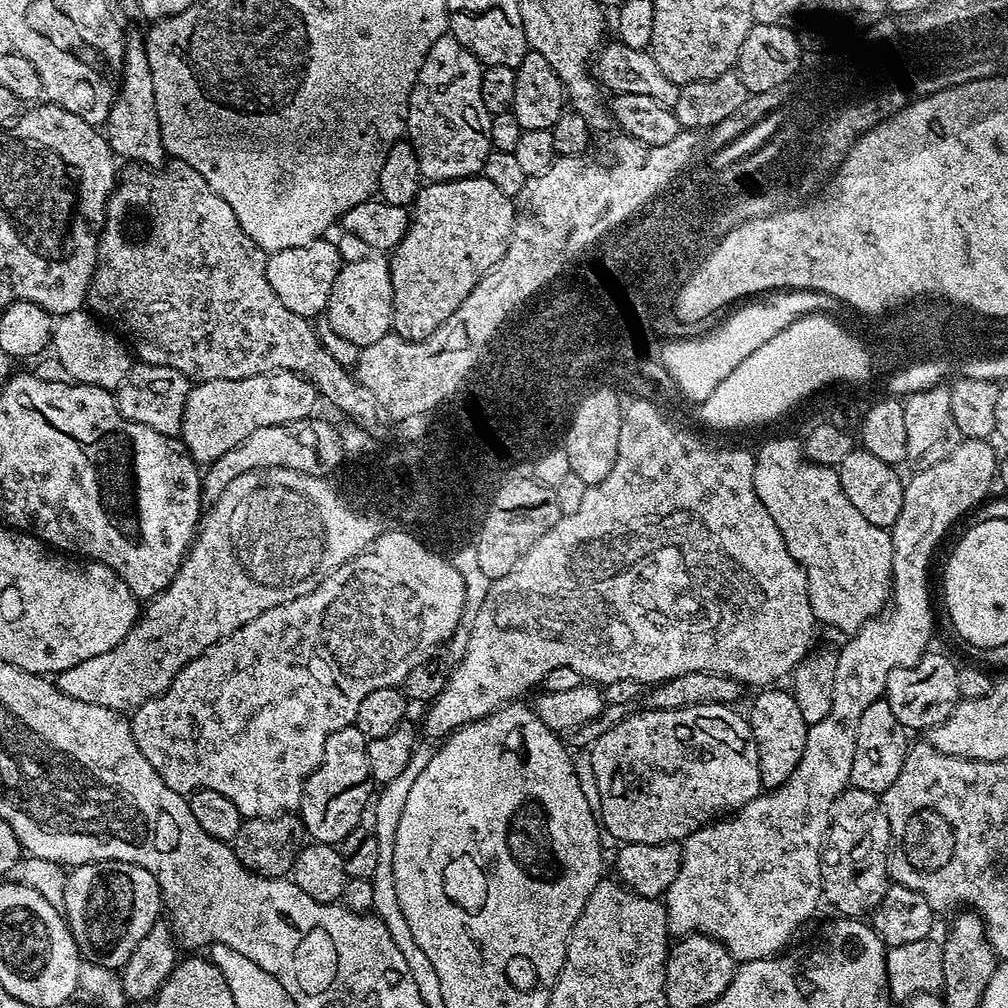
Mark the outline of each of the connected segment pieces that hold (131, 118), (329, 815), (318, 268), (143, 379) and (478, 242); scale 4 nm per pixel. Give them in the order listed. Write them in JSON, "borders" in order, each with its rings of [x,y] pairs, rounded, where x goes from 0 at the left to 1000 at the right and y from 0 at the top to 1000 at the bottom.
{"borders":[[[[128,35],[123,46],[123,67],[119,71],[119,90],[115,93],[115,100],[107,110],[105,120],[105,134],[107,143],[116,156],[127,159],[135,165],[159,165],[164,162],[163,138],[159,132],[157,109],[153,97],[153,77],[149,73],[149,62],[143,49],[143,40],[140,37]]],[[[345,718],[339,724],[331,724],[331,728],[323,732],[319,756],[304,772],[296,803],[303,826],[314,838],[336,838],[343,831],[343,827],[358,820],[360,813],[357,813],[360,810],[362,813],[363,803],[371,790],[371,775],[364,752],[365,738],[359,724],[355,724],[352,718]]],[[[325,236],[309,238],[304,244],[292,244],[269,251],[264,264],[264,276],[272,284],[272,292],[280,299],[284,308],[303,315],[311,315],[322,309],[327,296],[327,284],[335,276],[339,259],[334,243]]],[[[135,359],[127,368],[127,374],[114,386],[113,392],[117,407],[129,419],[149,423],[149,427],[157,427],[157,431],[162,433],[178,434],[188,384],[187,374],[169,363]]],[[[479,173],[463,175],[457,179],[435,179],[422,182],[408,203],[405,228],[399,236],[399,240],[395,240],[395,244],[390,246],[387,251],[387,276],[391,284],[389,323],[392,332],[404,337],[424,337],[427,331],[431,331],[431,327],[435,327],[435,323],[438,323],[438,319],[442,319],[442,315],[446,315],[446,312],[450,312],[454,308],[454,304],[460,299],[462,292],[466,292],[470,288],[470,284],[474,284],[475,278],[487,269],[502,252],[504,239],[511,228],[512,218],[513,203],[510,201],[509,195],[498,192],[498,188],[494,188],[494,185],[490,185],[490,181],[486,181]]]]}

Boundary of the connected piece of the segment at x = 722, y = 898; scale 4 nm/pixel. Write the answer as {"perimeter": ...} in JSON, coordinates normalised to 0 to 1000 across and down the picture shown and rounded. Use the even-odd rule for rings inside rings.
{"perimeter":[[[953,436],[951,442],[938,454],[935,454],[921,465],[906,467],[900,473],[897,481],[897,493],[895,494],[895,506],[891,506],[891,514],[885,519],[883,525],[885,534],[885,589],[883,598],[868,615],[860,615],[851,626],[844,628],[838,634],[841,636],[838,637],[837,644],[832,644],[831,661],[827,665],[827,696],[825,697],[825,703],[823,704],[823,708],[819,708],[819,712],[815,712],[815,716],[812,716],[803,721],[800,740],[796,744],[796,752],[792,756],[788,768],[784,768],[784,772],[780,772],[780,776],[776,776],[776,780],[755,785],[753,790],[749,790],[743,798],[736,800],[731,806],[719,809],[717,812],[711,812],[706,816],[700,817],[692,823],[688,823],[677,834],[673,871],[669,871],[669,875],[665,875],[665,879],[660,883],[657,890],[657,896],[663,908],[663,923],[668,930],[674,931],[688,925],[695,925],[697,929],[703,929],[718,937],[722,945],[726,947],[726,951],[731,954],[760,952],[764,948],[777,945],[781,941],[778,939],[781,938],[782,932],[809,907],[810,900],[815,897],[817,884],[815,883],[813,846],[817,844],[817,830],[821,827],[821,816],[825,814],[825,801],[827,800],[827,796],[831,792],[831,788],[835,788],[843,778],[843,760],[847,756],[847,736],[851,732],[851,716],[855,713],[855,708],[859,704],[859,700],[863,700],[868,694],[876,691],[879,673],[883,673],[883,665],[894,663],[895,661],[907,661],[907,657],[914,655],[918,647],[922,646],[924,639],[921,638],[925,635],[925,595],[921,592],[921,559],[925,556],[925,547],[928,546],[929,539],[939,530],[940,523],[955,508],[962,507],[968,499],[971,501],[981,491],[981,489],[979,490],[980,483],[986,480],[990,472],[990,448],[987,448],[982,441],[983,439],[980,437]]]}

